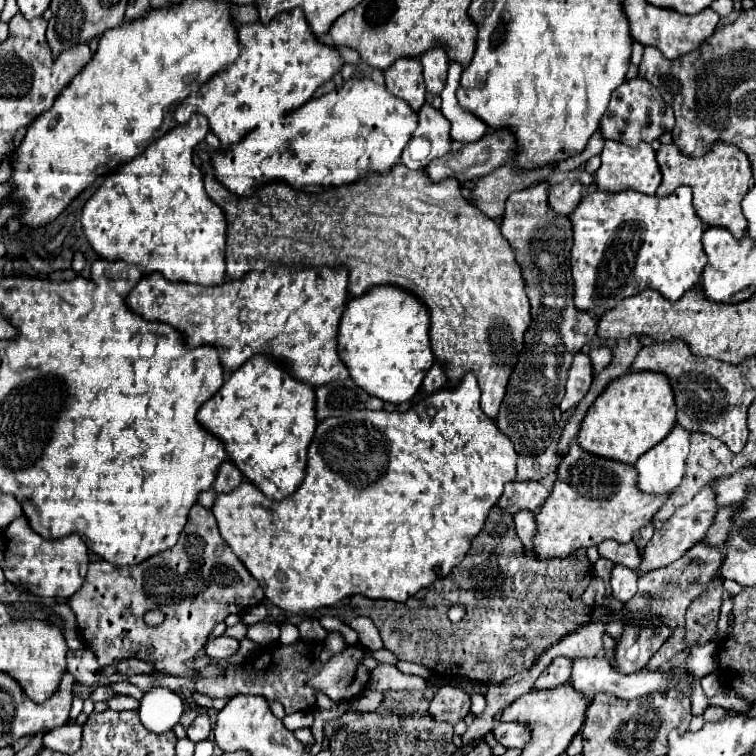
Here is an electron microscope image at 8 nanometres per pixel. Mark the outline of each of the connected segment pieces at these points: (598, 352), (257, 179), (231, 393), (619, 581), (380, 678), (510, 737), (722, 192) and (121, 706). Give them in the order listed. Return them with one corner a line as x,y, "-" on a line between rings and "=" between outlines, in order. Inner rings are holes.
598,347
590,351
592,357
592,365
594,365
594,373
600,373
610,361
612,361
612,349
610,347
=
352,77
340,89
336,87
328,95
310,99
288,113
278,127
256,127
224,153
218,153
218,141
210,133
206,141
212,149
212,173
208,173
208,167
196,167
204,178
211,174
236,195
274,179
284,179
300,191
320,193
334,185
354,183
368,171
390,171
400,161
400,153
416,125
418,117
406,101
390,95
384,85
374,83
370,77
=
258,355
258,359
248,359
242,367
238,367
238,371
232,371
218,393
202,405
198,421
222,439
228,457
234,459
234,465
270,499
284,499
302,483
308,445
318,425
314,419
314,387
294,383
286,367
278,367
276,363
270,363
270,359
262,359
262,355
=
616,563
612,567
612,573
610,573
610,585
612,585
612,593
618,601
626,603
628,599
634,597
636,593
636,581
638,581
638,575
628,569
626,565
622,563
=
378,665
370,673
368,687
372,691
390,691
390,689
392,691
404,691
404,689
426,691
430,687
430,681
422,677
414,677
414,675
404,675
394,665
=
500,723
492,733
508,749
530,743
530,727
526,727
526,723
=
676,143
662,145
656,153
660,171
662,171
662,183
656,191
658,197
670,195
680,185
690,185
694,193
694,207
698,217
712,227
726,227
734,233
736,239
740,239
746,231
746,217
742,215
740,201
746,195
746,191
754,185
754,175
750,167
750,159
746,159
746,153
740,147
734,147
730,143
714,143
714,147
704,157
688,157
678,151
=
116,695
107,701
107,706
113,711
137,710
139,701
126,695

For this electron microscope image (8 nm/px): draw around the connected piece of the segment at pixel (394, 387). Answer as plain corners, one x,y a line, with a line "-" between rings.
376,285
360,297
352,297
340,319
338,331
338,353
346,363
350,377
358,387
386,403
410,401
420,389
428,367
434,363
434,353
430,347
430,313
428,307
410,291
398,289
396,285

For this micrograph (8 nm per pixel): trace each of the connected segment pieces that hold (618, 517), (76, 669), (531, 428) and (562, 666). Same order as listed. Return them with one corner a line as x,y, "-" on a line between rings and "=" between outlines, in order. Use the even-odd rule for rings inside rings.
574,443
562,457
558,465
558,481
536,515
538,533
534,537
534,551
538,559
548,559
566,557
580,547
592,547
604,539
630,543
632,535
652,521
670,495
672,493
646,495
638,489
638,473
634,465
616,463
614,459
598,459
598,455
590,455
=
82,647
78,651
68,651
68,671
74,675
78,683
84,685
96,685
100,679
100,665
96,661
96,655
92,649
=
540,183
516,191
506,201
502,235
520,255
526,293
532,305
532,323
524,335
524,347
510,373
504,401
496,417
498,429
508,435
520,455
538,455
554,441
560,425
560,401
572,357
596,335
596,319
574,309
574,287
570,273
572,225
564,215
554,215
548,207
548,185
=
558,657
554,659
546,671
536,679
534,683
534,691
544,691
544,689
554,689
560,687
562,683
570,681
570,669
572,669
572,661
566,657

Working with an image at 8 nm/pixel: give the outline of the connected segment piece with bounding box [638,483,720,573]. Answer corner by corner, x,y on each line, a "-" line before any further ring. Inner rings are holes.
708,483
706,487
702,487
702,491
684,507
680,507
666,523
662,529
658,529
654,533
654,537
650,539
650,543
646,545
646,549
642,551
642,565
638,573
646,573
658,567
666,567
672,561
680,559
694,543
698,543
702,539
702,535
706,535
706,531
710,529
710,523
714,523
714,515
718,513
718,503
714,499
714,483

